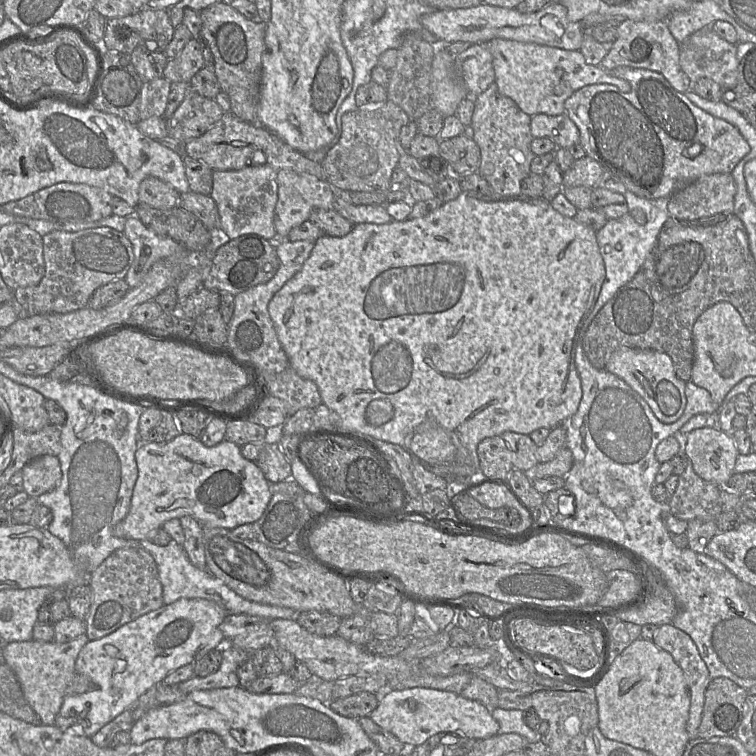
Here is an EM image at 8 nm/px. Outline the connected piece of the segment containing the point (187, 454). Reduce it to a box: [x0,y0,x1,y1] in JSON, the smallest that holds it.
[113,433,270,540]

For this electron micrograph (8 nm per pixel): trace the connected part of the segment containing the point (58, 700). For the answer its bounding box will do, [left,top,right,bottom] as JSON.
[3,634,95,725]

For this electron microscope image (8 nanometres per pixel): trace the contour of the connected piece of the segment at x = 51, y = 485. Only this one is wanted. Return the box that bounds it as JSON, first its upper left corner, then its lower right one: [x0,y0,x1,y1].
[21,456,62,497]

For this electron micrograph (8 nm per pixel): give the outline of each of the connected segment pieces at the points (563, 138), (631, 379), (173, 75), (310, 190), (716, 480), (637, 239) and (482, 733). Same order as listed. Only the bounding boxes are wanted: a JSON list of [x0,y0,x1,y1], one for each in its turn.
[[530,112,580,149],[605,349,687,423],[163,39,205,83],[274,169,335,239],[682,426,739,486],[583,190,670,325],[369,687,500,748]]

